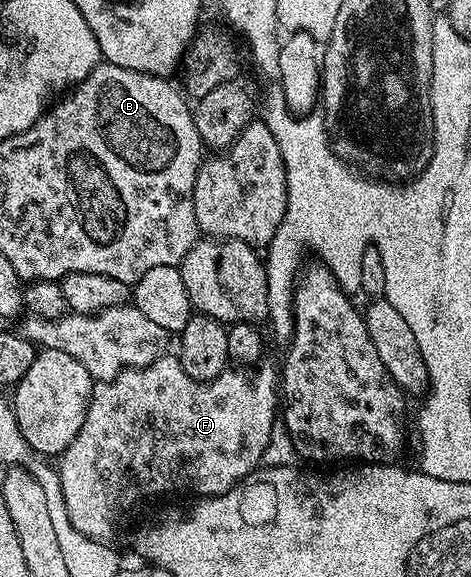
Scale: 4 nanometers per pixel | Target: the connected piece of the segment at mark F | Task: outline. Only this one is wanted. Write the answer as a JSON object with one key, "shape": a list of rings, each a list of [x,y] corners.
{"shape":[[[162,356],[156,358],[150,366],[131,368],[119,372],[110,382],[97,382],[93,387],[93,395],[87,408],[87,416],[83,420],[83,428],[79,428],[79,436],[71,440],[67,449],[59,455],[59,465],[56,467],[63,488],[63,500],[69,513],[71,524],[83,536],[87,536],[93,542],[110,541],[109,537],[116,532],[117,517],[124,510],[129,510],[140,498],[149,498],[152,494],[173,494],[176,490],[190,490],[201,498],[214,498],[217,494],[222,494],[237,485],[238,482],[245,481],[254,473],[253,469],[261,466],[263,448],[267,448],[267,440],[271,440],[271,428],[279,418],[279,374],[276,369],[269,366],[258,365],[256,368],[227,368],[219,376],[215,376],[210,382],[200,382],[191,376],[187,376],[181,367],[180,357]]]}

